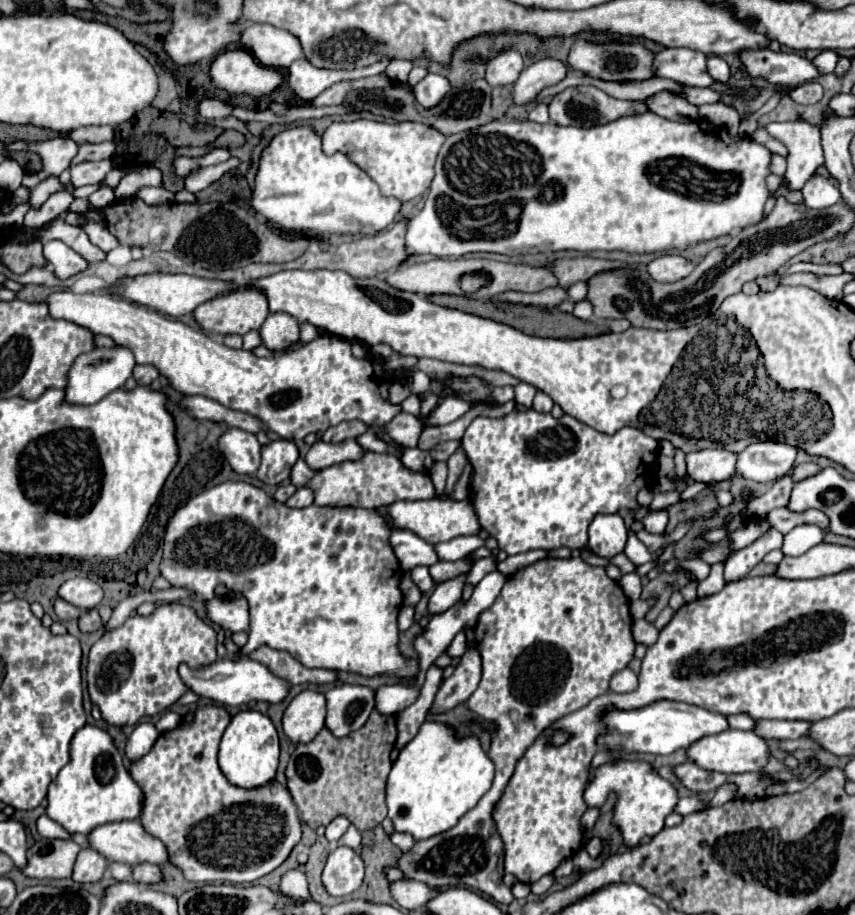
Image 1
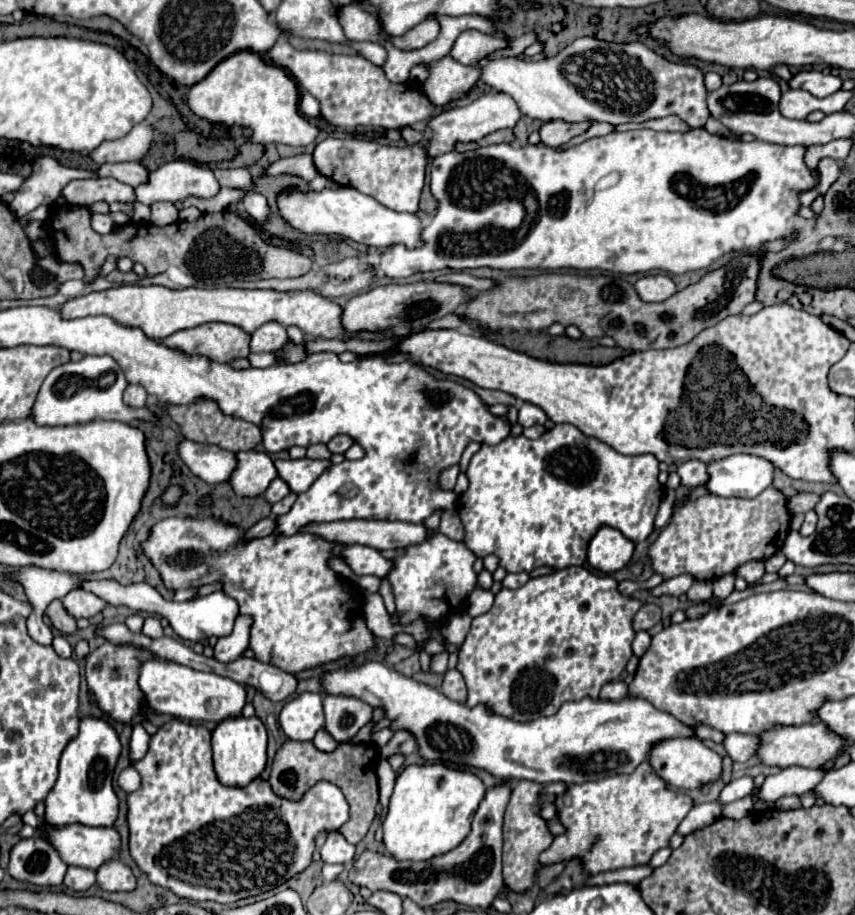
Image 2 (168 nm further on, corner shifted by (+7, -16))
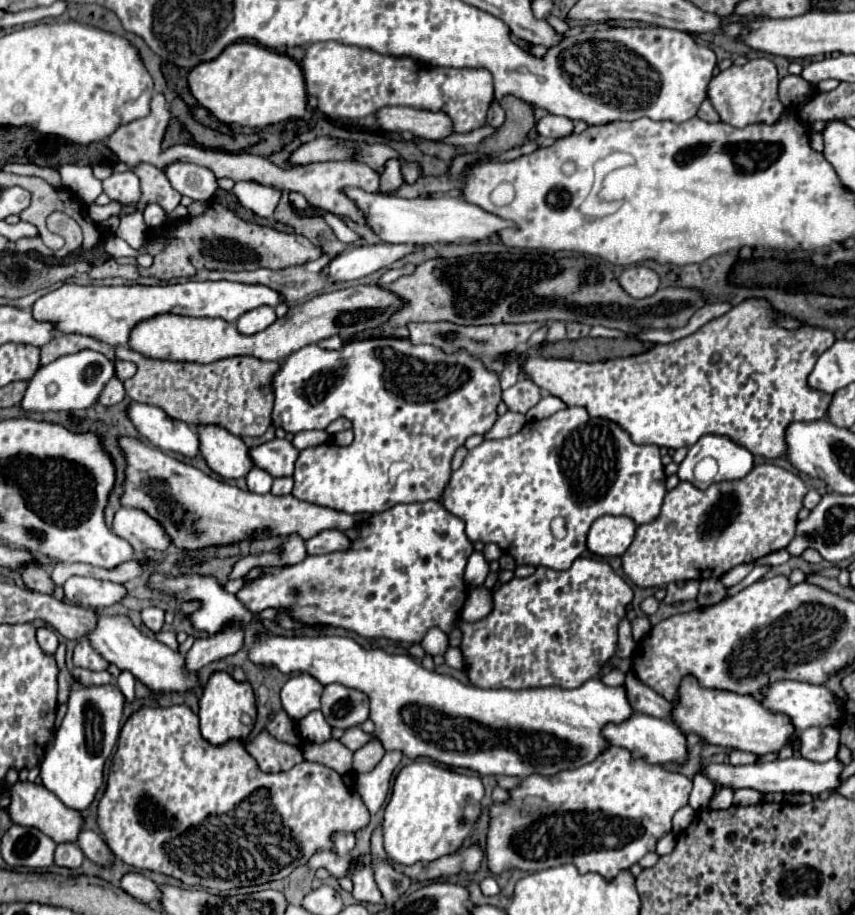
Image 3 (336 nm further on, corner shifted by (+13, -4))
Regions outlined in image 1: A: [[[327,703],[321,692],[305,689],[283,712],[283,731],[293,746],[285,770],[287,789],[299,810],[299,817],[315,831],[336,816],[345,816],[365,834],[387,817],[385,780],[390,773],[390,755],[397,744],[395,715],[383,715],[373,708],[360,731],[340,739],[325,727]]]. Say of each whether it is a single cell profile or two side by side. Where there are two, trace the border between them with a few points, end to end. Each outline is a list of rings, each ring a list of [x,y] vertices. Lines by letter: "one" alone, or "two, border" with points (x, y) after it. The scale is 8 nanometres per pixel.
A: two, border (324, 726), (310, 741), (297, 743), (293, 746)

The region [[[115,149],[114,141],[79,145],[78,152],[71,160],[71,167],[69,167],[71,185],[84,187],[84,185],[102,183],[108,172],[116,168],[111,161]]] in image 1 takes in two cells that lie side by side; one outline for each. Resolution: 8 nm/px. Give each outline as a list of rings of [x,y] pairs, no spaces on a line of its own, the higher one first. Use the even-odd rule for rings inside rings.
[[[114,141],[79,145],[76,156],[71,160],[71,165],[80,164],[84,161],[111,159],[111,156],[115,153],[115,149],[116,143]]]
[[[111,159],[100,161],[84,161],[80,164],[71,165],[70,183],[73,187],[84,187],[84,185],[97,185],[105,180],[105,176],[110,170],[115,169],[115,164]]]

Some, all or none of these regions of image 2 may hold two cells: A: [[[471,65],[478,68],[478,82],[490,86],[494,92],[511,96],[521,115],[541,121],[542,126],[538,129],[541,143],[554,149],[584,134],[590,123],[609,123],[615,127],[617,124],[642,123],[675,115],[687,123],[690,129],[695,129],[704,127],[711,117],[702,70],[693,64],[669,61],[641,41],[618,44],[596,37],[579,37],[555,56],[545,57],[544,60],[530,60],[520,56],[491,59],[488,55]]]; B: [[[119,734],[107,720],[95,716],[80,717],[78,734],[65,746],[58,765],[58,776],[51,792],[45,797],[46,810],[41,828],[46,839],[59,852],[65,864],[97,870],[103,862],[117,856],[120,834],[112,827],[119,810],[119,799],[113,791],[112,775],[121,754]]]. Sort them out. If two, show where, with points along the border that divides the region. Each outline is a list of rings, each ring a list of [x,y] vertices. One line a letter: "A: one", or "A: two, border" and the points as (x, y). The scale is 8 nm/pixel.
A: two, border (542, 123), (552, 119), (560, 119), (565, 122), (589, 123)
B: two, border (44, 817), (45, 820), (52, 824), (84, 823), (86, 825), (111, 827)

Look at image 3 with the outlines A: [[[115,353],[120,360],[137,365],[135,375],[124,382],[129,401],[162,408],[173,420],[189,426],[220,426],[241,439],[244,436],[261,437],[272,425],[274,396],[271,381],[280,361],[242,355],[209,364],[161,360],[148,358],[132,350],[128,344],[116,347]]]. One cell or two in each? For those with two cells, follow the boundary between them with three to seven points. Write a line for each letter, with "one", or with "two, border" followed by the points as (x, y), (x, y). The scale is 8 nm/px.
A: one

